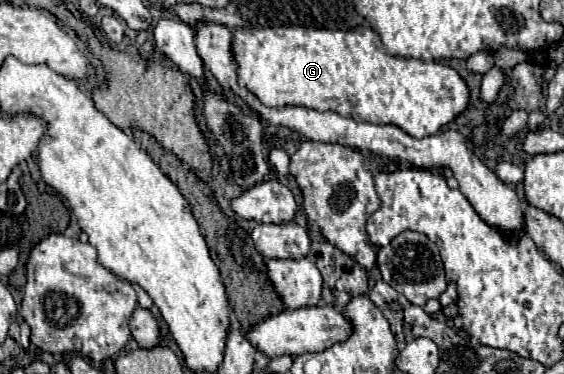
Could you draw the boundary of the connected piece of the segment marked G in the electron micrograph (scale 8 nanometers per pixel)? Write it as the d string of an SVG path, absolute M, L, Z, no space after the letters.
M235 28L233 54L243 82L265 106L333 110L357 122L393 124L413 138L437 134L469 106L467 82L451 66L389 56L371 28Z

